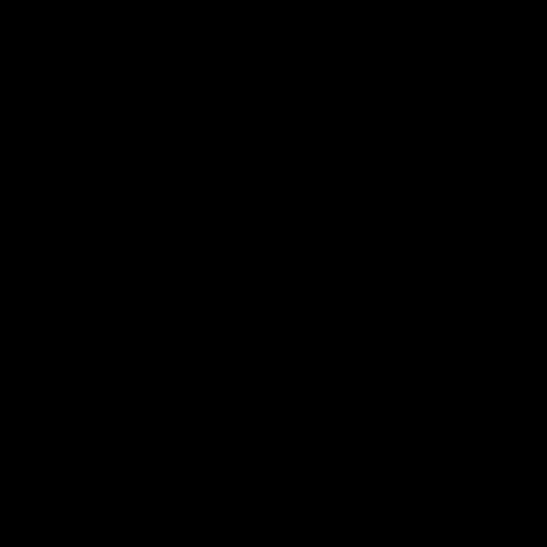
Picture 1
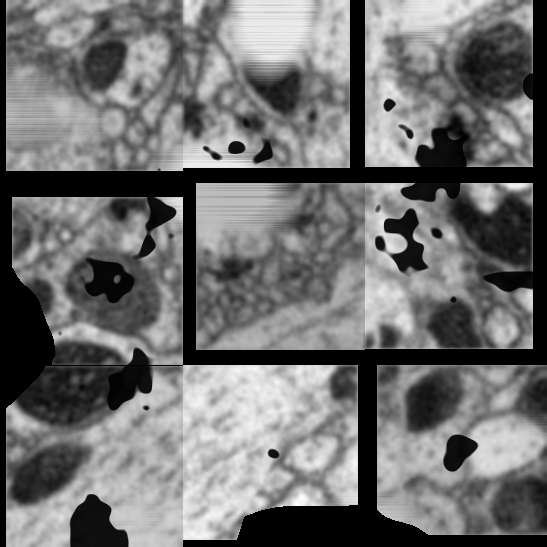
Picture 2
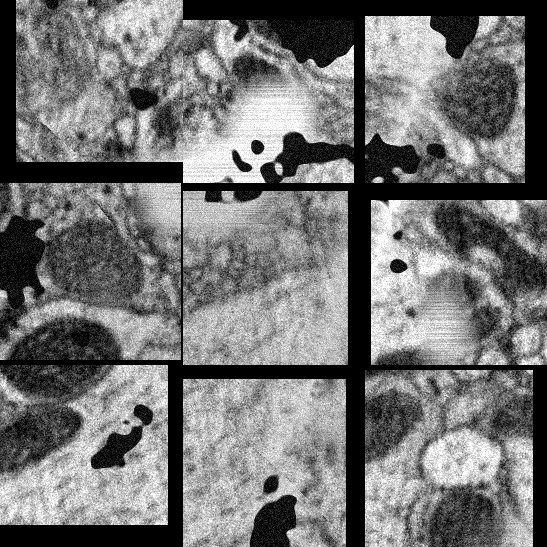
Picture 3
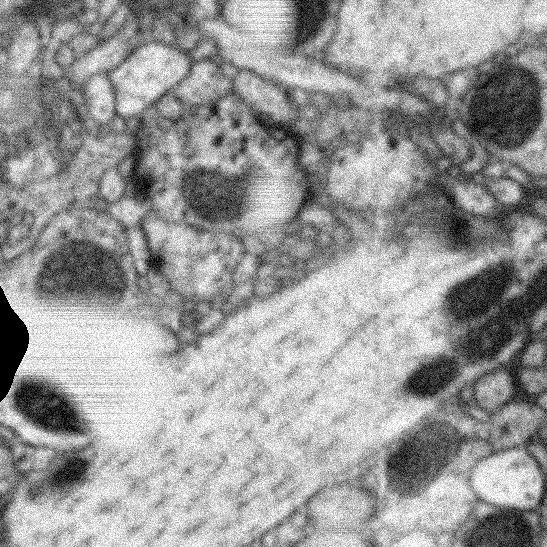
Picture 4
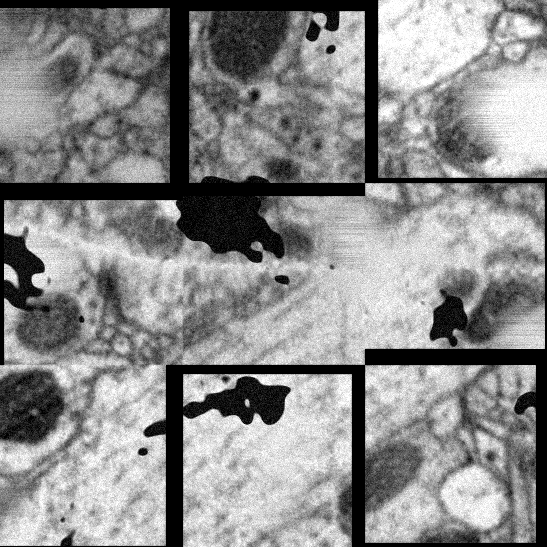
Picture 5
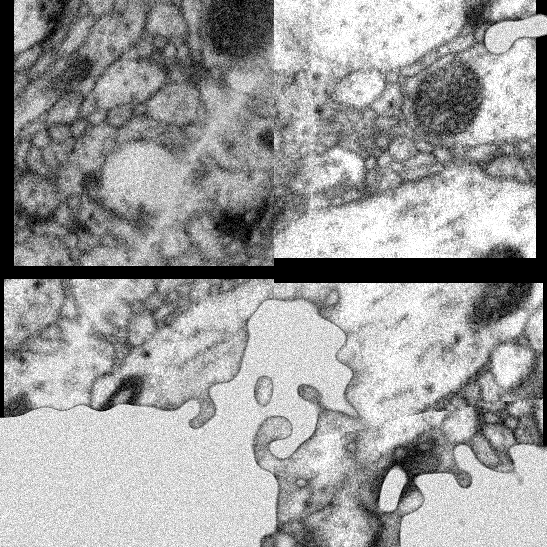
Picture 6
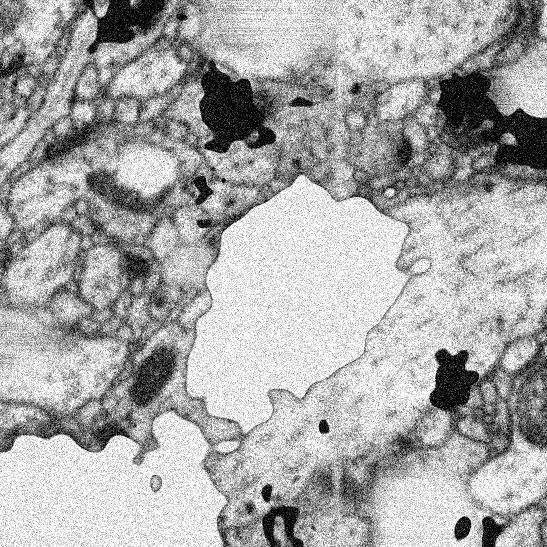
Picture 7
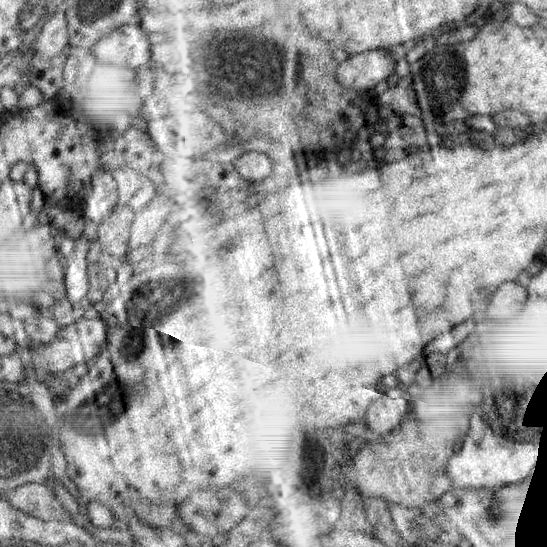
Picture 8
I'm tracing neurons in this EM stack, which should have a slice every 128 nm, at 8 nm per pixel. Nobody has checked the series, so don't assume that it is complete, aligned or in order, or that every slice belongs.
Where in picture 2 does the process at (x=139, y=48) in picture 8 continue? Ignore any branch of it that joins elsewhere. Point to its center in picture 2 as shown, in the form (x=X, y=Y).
(x=125, y=70)

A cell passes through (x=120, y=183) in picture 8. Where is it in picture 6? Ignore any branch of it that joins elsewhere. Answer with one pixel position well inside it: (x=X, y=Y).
(x=204, y=233)

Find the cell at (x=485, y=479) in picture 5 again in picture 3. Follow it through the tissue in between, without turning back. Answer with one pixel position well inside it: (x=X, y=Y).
(x=468, y=457)

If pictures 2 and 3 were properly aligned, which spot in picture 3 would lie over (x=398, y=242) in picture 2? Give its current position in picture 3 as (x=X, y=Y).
(x=392, y=279)

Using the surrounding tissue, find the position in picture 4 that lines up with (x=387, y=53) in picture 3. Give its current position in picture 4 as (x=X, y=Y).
(x=407, y=56)

